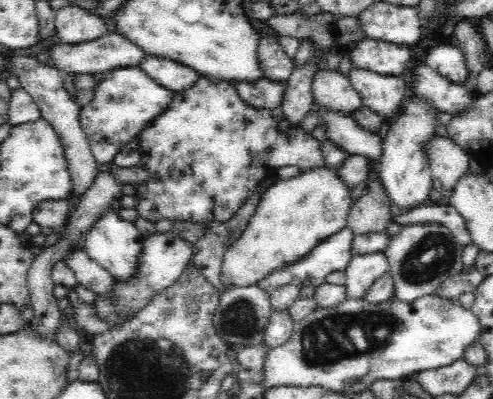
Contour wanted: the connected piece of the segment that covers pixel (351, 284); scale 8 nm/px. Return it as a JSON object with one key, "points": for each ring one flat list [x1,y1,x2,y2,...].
{"points":[[383,251,354,255,345,268,346,299,364,299,374,282,388,270,389,264]]}

